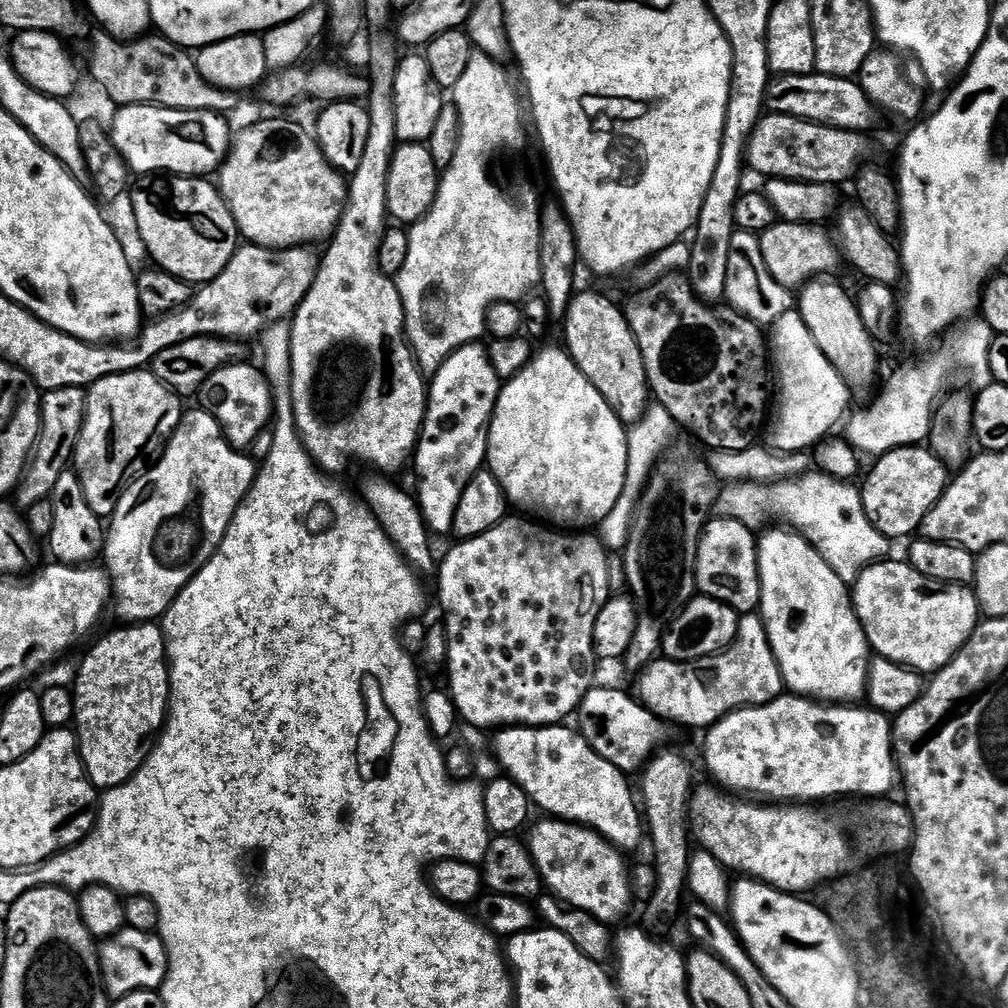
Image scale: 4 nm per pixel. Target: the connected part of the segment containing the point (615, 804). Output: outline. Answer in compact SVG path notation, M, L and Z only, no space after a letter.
M504 726L495 733L494 755L501 769L512 777L522 790L531 798L533 805L541 813L557 820L575 822L583 827L599 832L605 840L621 850L639 849L646 836L642 823L642 812L638 807L637 797L632 797L632 788L628 785L629 777L614 767L606 758L602 758L587 744L579 731L572 732L568 726L545 726L529 728L527 726Z

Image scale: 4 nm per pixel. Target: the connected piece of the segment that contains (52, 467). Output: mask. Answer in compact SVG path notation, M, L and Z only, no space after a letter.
M53 388L43 393L40 401L40 436L36 439L34 455L24 473L24 479L14 493L14 500L17 500L15 503L21 509L27 510L49 499L54 486L58 486L58 478L69 471L76 455L76 443L82 434L86 409L88 397L83 388Z

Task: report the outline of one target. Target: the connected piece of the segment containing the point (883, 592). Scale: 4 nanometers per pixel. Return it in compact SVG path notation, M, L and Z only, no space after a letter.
M885 558L864 570L851 589L852 605L856 607L856 617L868 639L868 647L876 656L884 656L907 668L914 668L921 674L935 674L946 667L964 644L972 637L982 613L976 600L975 591L963 584L943 584L937 580L918 574L918 570L907 562Z

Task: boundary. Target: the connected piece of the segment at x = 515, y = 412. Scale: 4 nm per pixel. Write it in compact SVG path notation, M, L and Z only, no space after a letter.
M563 347L544 348L535 353L530 363L519 372L512 380L507 381L500 389L500 397L496 403L496 409L492 415L492 421L488 423L488 459L486 461L487 471L496 475L496 480L502 486L507 503L516 508L521 508L521 513L532 518L539 518L549 525L560 530L592 530L614 510L614 504L618 502L622 494L623 483L626 482L627 468L627 438L626 426L621 422L612 407L602 398L602 394L582 374L582 370L568 355Z

